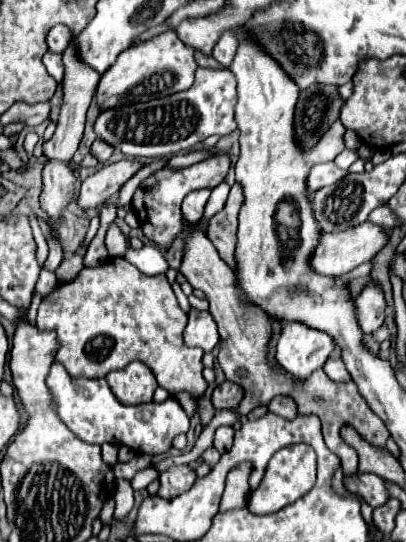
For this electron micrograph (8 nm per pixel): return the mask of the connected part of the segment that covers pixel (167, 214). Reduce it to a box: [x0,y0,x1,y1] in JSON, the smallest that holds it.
[131,155,231,249]

